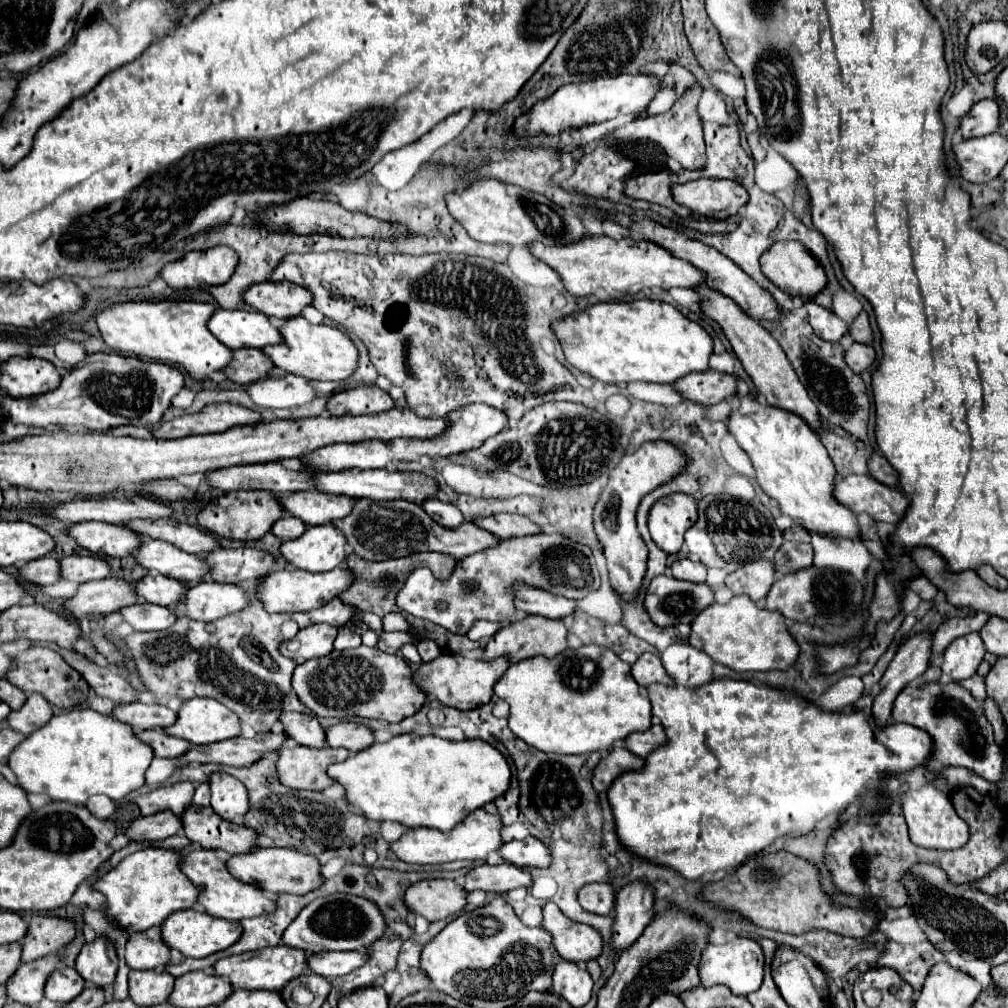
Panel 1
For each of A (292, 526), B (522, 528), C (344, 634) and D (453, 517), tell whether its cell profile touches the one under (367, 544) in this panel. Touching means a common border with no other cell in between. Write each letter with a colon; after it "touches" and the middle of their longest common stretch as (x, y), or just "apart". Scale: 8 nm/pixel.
A: apart
B: touches (487, 530)
C: apart
D: touches (438, 522)

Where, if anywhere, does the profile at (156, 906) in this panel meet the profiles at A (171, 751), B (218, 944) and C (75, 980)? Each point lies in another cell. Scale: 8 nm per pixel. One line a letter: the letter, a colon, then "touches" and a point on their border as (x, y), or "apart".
A: apart
B: touches (176, 911)
C: apart

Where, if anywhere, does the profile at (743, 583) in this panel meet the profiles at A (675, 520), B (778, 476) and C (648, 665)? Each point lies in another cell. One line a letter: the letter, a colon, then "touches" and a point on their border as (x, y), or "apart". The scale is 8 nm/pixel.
A: apart
B: apart
C: apart

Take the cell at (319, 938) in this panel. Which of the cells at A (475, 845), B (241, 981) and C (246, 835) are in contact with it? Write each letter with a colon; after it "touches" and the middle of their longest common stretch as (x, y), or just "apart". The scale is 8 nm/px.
A: apart
B: touches (294, 947)
C: apart

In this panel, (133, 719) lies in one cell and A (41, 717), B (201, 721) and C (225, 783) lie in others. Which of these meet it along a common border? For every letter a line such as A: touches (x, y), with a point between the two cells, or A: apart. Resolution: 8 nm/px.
A: apart
B: touches (175, 720)
C: apart

